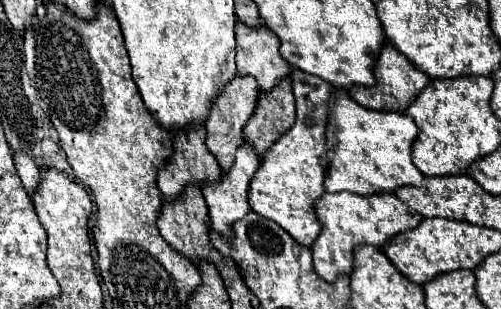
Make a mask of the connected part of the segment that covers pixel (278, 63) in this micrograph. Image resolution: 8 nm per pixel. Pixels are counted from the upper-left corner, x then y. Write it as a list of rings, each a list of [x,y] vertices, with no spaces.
[[[235,23],[237,37],[237,73],[253,75],[261,91],[273,89],[285,75],[291,73],[291,65],[279,53],[277,35],[267,29],[249,29],[245,23]]]

